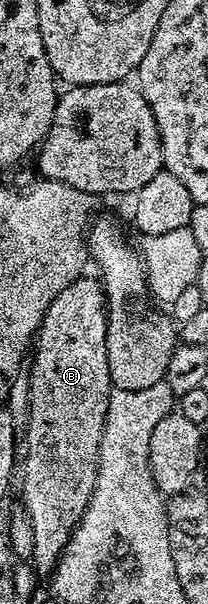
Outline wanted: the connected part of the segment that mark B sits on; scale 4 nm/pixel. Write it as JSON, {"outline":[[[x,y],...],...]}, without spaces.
{"outline":[[[83,274],[78,279],[73,280],[48,306],[44,318],[38,323],[38,334],[32,345],[32,359],[28,364],[30,374],[30,405],[28,406],[28,426],[24,433],[24,451],[20,456],[20,484],[22,480],[22,508],[26,511],[26,516],[30,519],[30,540],[34,543],[34,564],[33,567],[39,573],[53,573],[54,565],[58,563],[58,557],[66,548],[74,528],[80,522],[88,502],[92,498],[92,490],[98,485],[98,459],[100,458],[100,446],[102,445],[102,435],[104,434],[104,422],[108,414],[108,402],[112,385],[110,383],[110,371],[108,370],[108,346],[106,345],[106,318],[108,315],[108,305],[106,303],[106,291],[102,288],[101,279],[90,277],[90,274]]]}

